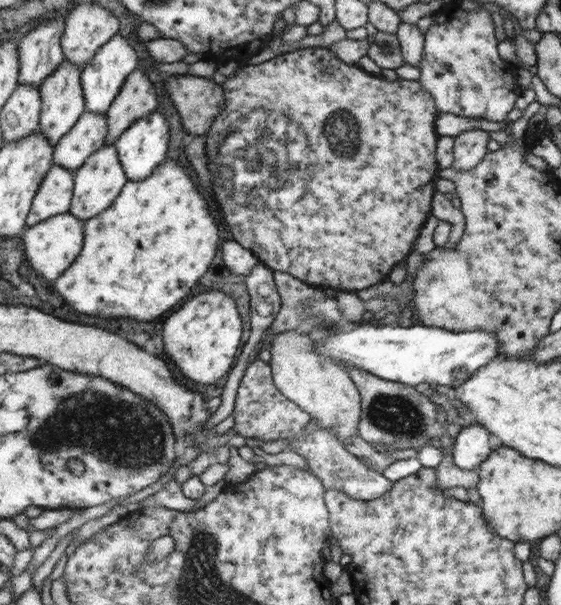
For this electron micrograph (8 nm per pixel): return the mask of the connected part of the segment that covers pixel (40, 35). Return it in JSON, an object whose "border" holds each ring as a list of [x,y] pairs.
{"border":[[[56,17],[39,23],[23,36],[18,43],[22,60],[20,84],[39,87],[66,60],[62,47],[65,31],[65,19]]]}

